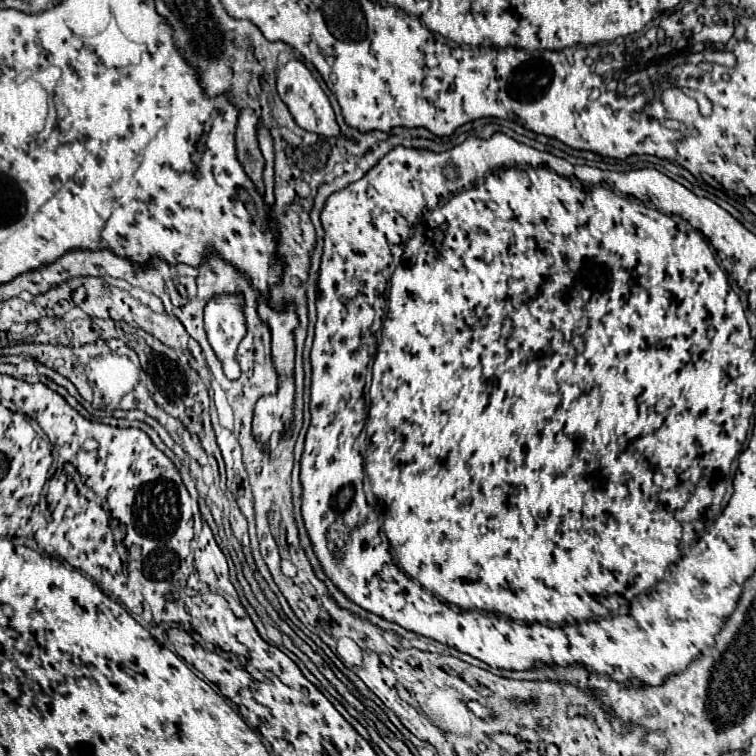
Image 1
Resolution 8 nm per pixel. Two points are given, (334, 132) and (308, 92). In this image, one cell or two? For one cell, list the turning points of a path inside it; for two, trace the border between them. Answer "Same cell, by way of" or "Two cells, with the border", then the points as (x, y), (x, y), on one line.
Same cell, by way of (326, 116)

